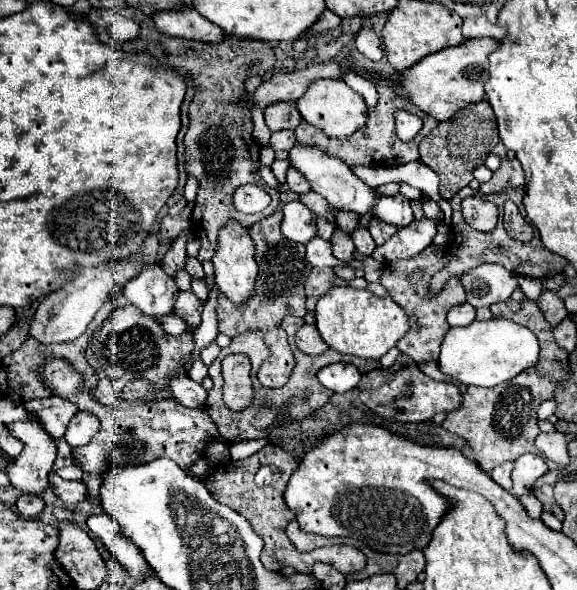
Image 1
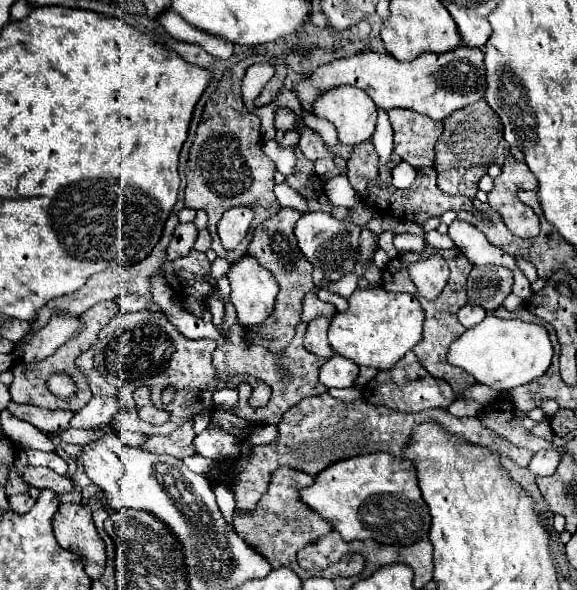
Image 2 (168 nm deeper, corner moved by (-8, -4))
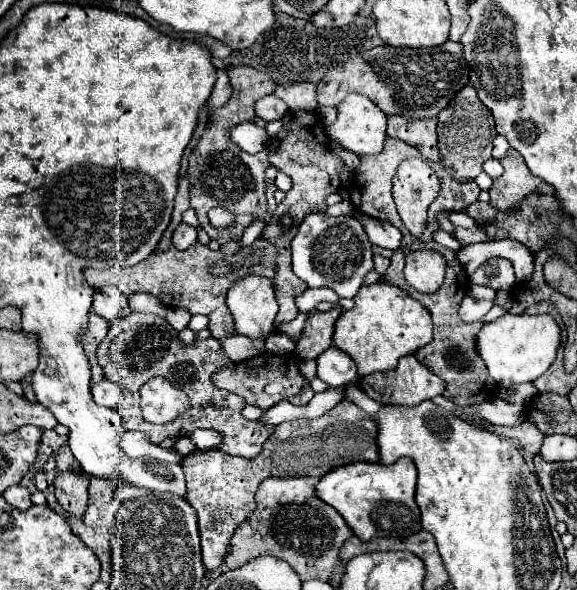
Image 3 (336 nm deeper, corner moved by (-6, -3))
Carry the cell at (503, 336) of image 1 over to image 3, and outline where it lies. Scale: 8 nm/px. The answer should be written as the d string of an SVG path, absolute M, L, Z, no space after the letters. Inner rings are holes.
M504 313L492 323L484 323L476 335L478 357L482 357L490 377L500 387L530 383L552 365L560 345L560 327L550 315L510 315Z

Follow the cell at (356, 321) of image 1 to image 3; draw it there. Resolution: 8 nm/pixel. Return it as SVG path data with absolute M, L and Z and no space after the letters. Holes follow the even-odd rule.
M378 281L374 285L362 285L354 297L354 309L342 311L334 325L334 345L346 351L356 367L358 377L370 375L374 371L396 369L400 357L416 353L418 347L430 343L432 321L428 309L422 303L414 301L406 291Z

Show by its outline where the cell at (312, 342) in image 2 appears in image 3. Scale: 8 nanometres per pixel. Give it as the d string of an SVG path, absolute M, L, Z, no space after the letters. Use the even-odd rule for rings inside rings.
M332 307L330 311L312 311L298 339L296 355L302 359L316 359L320 353L324 353L324 349L332 347L334 323L340 313L340 307Z

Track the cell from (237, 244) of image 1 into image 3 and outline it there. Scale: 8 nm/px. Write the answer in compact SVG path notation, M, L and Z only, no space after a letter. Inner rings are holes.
M244 275L228 289L228 309L234 317L234 327L240 335L266 339L274 327L274 317L278 313L278 303L274 295L274 285L262 275Z

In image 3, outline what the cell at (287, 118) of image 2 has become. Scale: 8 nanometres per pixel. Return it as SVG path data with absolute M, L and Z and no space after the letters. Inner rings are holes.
M266 95L256 103L256 115L264 121L282 119L286 113L288 113L288 105L276 95Z

